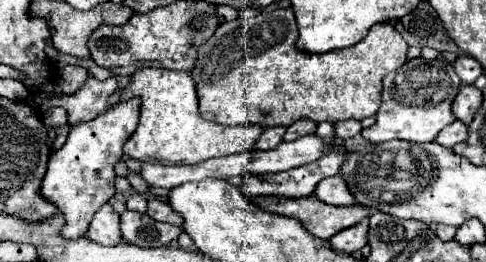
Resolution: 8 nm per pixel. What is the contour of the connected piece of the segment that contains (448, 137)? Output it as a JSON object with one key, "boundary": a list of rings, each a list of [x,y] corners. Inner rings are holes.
{"boundary":[[[453,122],[447,128],[443,128],[435,140],[445,148],[453,148],[457,142],[467,140],[467,126],[463,122]]]}

